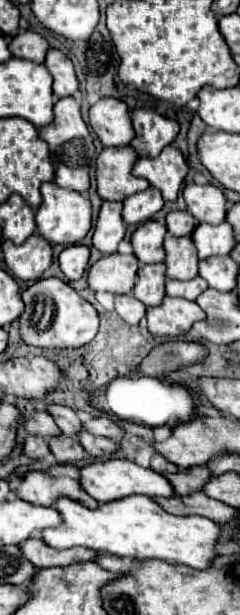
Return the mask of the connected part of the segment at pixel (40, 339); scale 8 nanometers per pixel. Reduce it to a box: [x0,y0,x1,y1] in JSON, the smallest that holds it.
[19,278,99,348]

